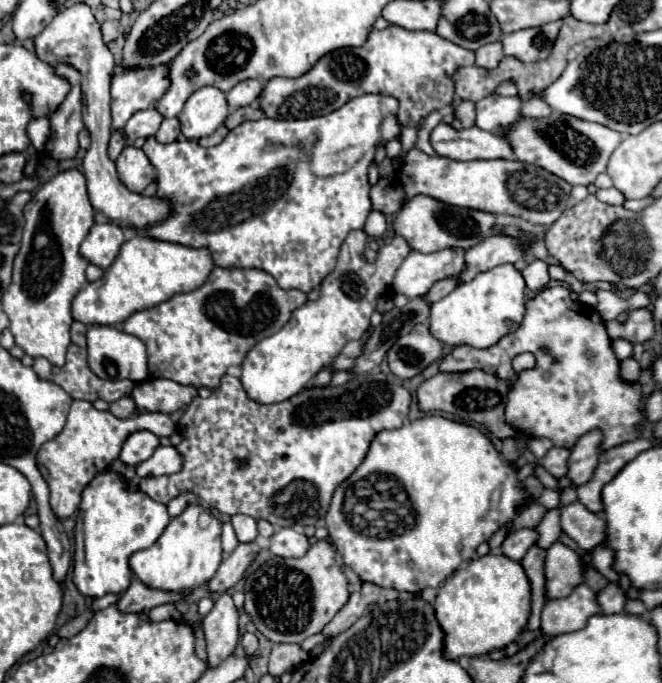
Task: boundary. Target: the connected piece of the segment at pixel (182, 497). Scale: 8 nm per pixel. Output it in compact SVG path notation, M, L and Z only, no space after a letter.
M184 490L184 492L180 492L170 504L168 504L168 512L170 512L170 516L180 516L188 506L196 506L196 504L200 504L200 498L198 498L198 494L194 494L194 492L190 492L190 490Z

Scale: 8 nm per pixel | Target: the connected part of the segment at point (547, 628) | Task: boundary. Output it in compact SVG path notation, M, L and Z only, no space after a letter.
M578 584L570 596L560 600L548 600L542 610L542 634L558 636L566 632L576 632L586 626L588 618L598 614L600 606L596 602L596 592L586 584Z

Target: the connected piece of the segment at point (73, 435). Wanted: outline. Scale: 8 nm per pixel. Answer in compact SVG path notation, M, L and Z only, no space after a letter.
M84 400L72 402L64 430L38 450L38 468L50 486L50 506L58 518L70 518L74 514L74 510L80 504L84 488L98 474L110 468L110 464L116 460L116 454L120 454L126 436L136 430L148 430L162 438L176 432L176 424L168 414L162 412L140 412L132 418L116 418L108 410L106 412L96 410L90 402Z

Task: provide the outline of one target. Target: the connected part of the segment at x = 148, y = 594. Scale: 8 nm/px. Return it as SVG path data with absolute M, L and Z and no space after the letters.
M132 578L130 586L126 592L120 594L120 600L116 602L120 612L142 612L144 608L154 608L166 602L176 602L184 594L174 594L174 592L160 592L144 586L140 580Z

